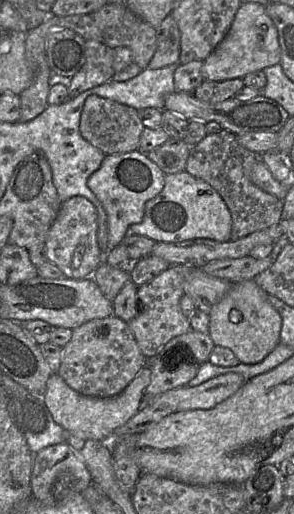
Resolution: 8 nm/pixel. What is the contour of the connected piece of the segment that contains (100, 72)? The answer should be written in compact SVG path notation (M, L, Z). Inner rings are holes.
M86 40L86 62L72 78L68 87L68 99L112 80L113 48L98 41Z

